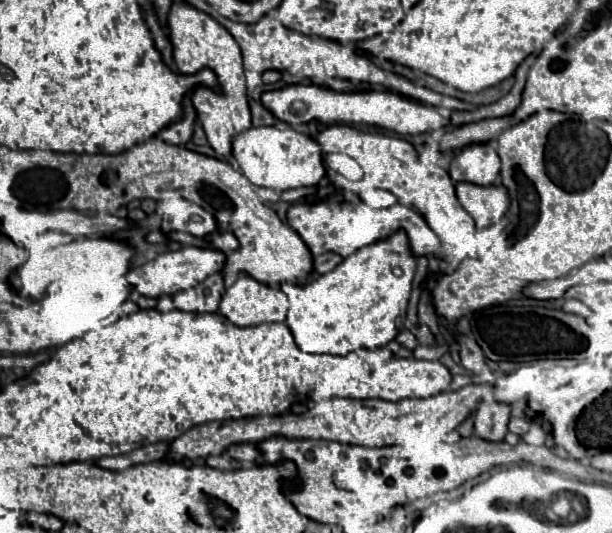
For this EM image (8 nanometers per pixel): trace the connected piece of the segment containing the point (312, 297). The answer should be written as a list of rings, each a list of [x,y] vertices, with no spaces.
[[[400,230],[388,240],[370,244],[354,252],[352,256],[344,258],[338,268],[334,268],[328,274],[314,276],[302,284],[290,284],[290,282],[280,282],[280,284],[266,284],[280,288],[286,294],[288,300],[288,312],[284,322],[264,322],[264,324],[284,324],[290,328],[296,346],[302,352],[308,354],[334,354],[334,356],[346,356],[348,352],[356,348],[384,348],[388,342],[396,338],[396,334],[404,328],[404,318],[406,318],[406,308],[412,292],[412,280],[416,272],[416,258],[410,252],[408,238]]]

